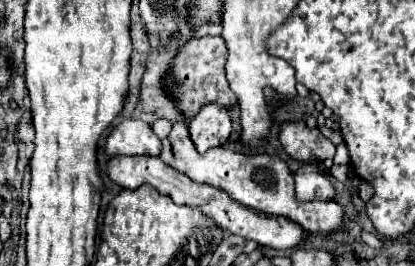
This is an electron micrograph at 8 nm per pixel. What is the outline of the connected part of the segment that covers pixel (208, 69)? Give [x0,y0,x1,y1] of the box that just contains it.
[164,36,238,124]

